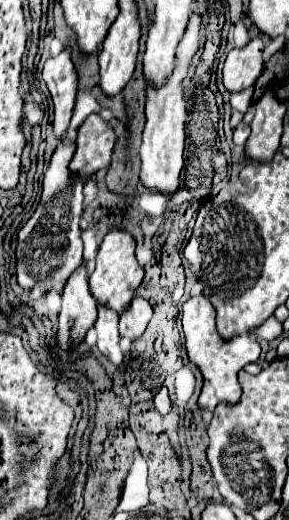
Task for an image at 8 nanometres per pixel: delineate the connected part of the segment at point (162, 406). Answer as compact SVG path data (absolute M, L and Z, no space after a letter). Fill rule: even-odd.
M160 387L158 389L158 393L154 395L154 407L156 407L156 411L158 413L162 413L162 415L166 415L168 411L170 411L170 399L168 399L168 391L166 391L166 387Z

